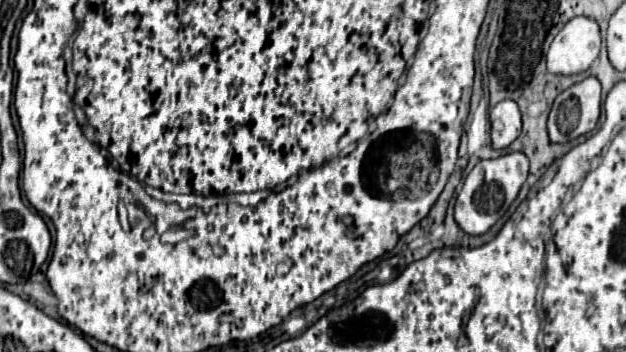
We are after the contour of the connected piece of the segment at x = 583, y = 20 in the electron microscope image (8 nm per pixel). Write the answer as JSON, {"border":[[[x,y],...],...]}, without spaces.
{"border":[[[591,16],[571,18],[551,42],[547,52],[547,68],[551,74],[585,72],[599,56],[601,32]]]}

